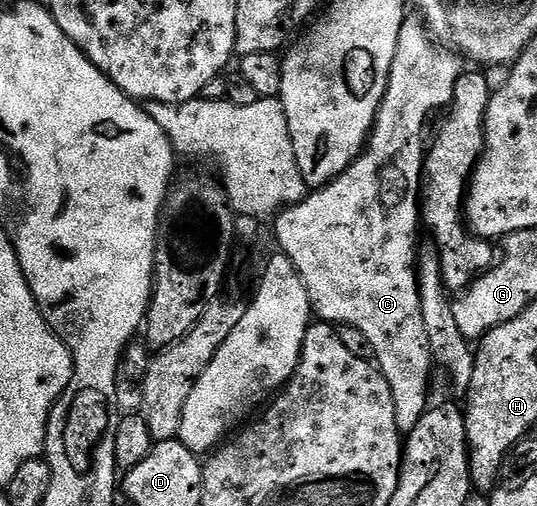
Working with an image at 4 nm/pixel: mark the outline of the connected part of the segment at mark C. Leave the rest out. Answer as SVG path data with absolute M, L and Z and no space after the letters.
M405 17L400 35L398 36L398 48L394 52L394 60L390 68L388 77L388 87L384 93L384 99L380 105L380 110L376 113L376 122L372 125L372 133L369 134L367 143L359 156L352 161L350 168L342 172L335 180L326 186L313 189L307 198L304 198L297 206L290 206L279 211L275 219L276 230L274 228L274 238L278 243L279 249L294 264L294 268L300 273L300 278L308 286L308 295L312 305L312 313L321 322L329 324L339 324L340 326L353 326L370 340L374 348L376 357L375 365L378 367L384 379L390 384L390 392L394 396L394 412L398 420L398 428L401 435L407 436L418 424L424 411L429 409L428 385L432 382L432 370L434 371L434 359L430 340L426 336L426 323L422 320L422 300L418 290L418 276L416 275L416 260L418 257L418 241L416 237L422 231L422 179L424 176L424 160L426 157L426 138L424 142L424 125L428 122L428 113L436 110L439 106L443 108L451 107L454 88L458 84L461 74L465 73L465 59L455 50L447 50L443 46L433 41L425 23L419 17Z

